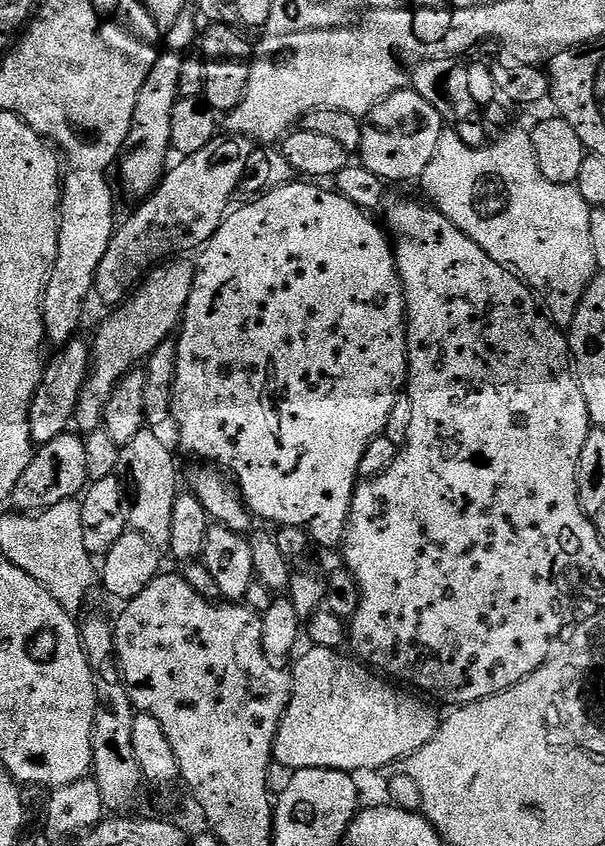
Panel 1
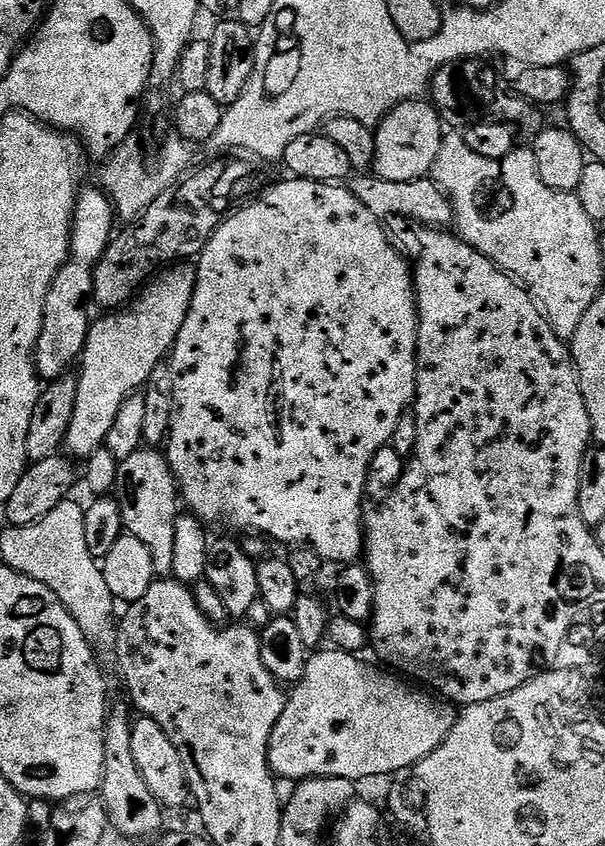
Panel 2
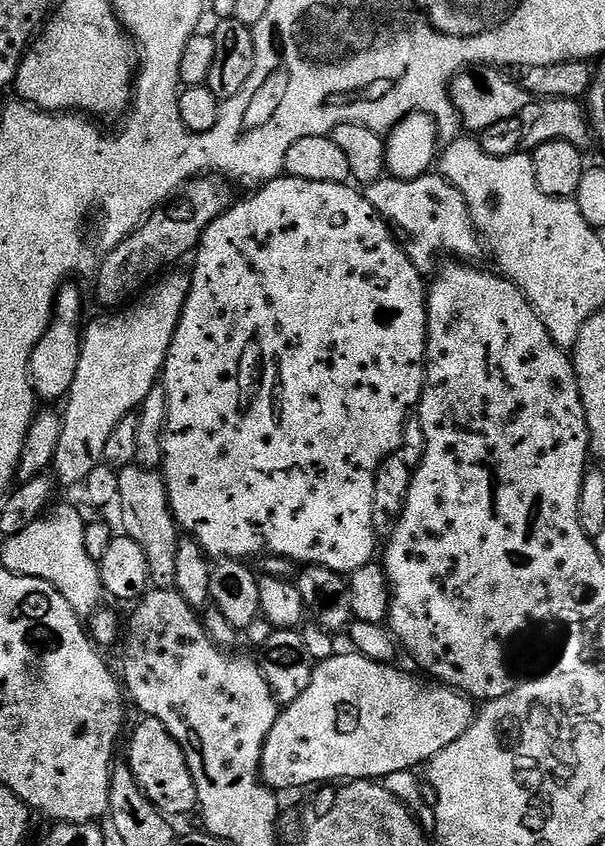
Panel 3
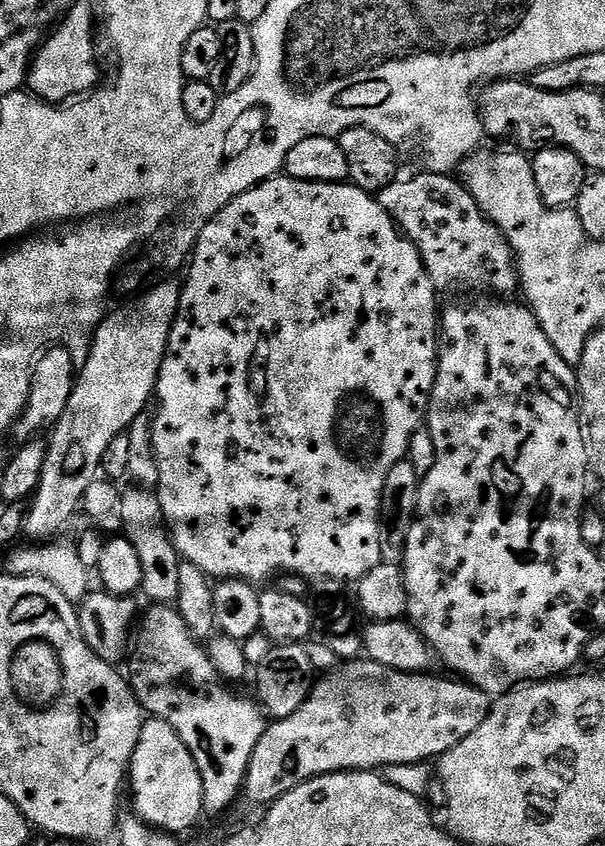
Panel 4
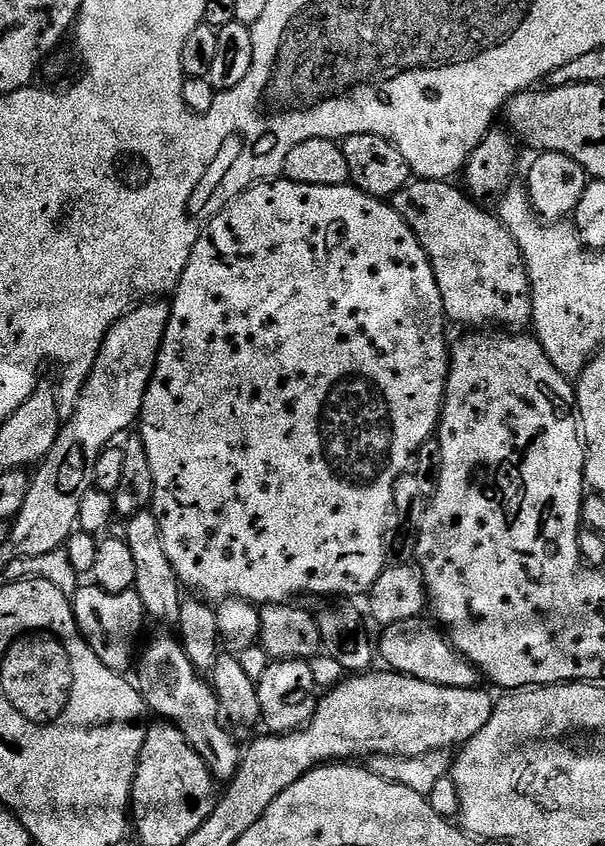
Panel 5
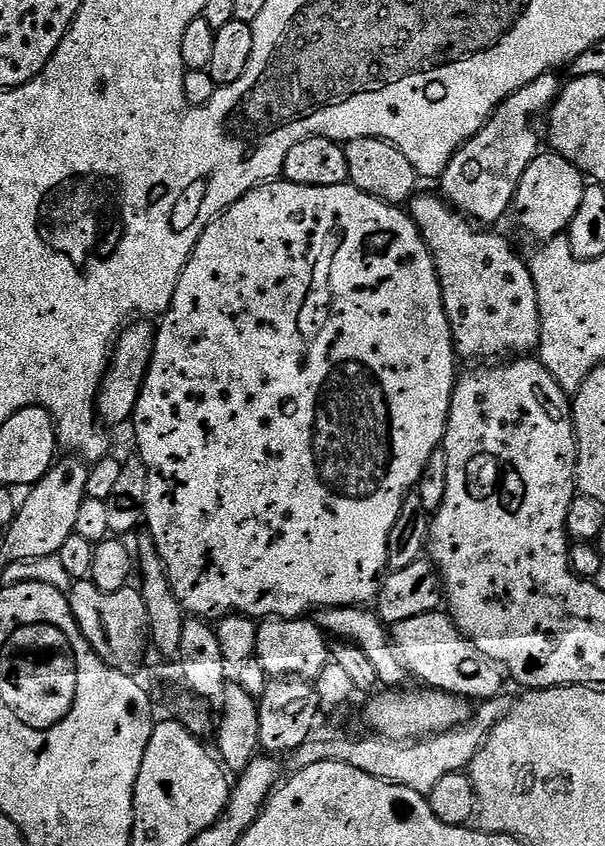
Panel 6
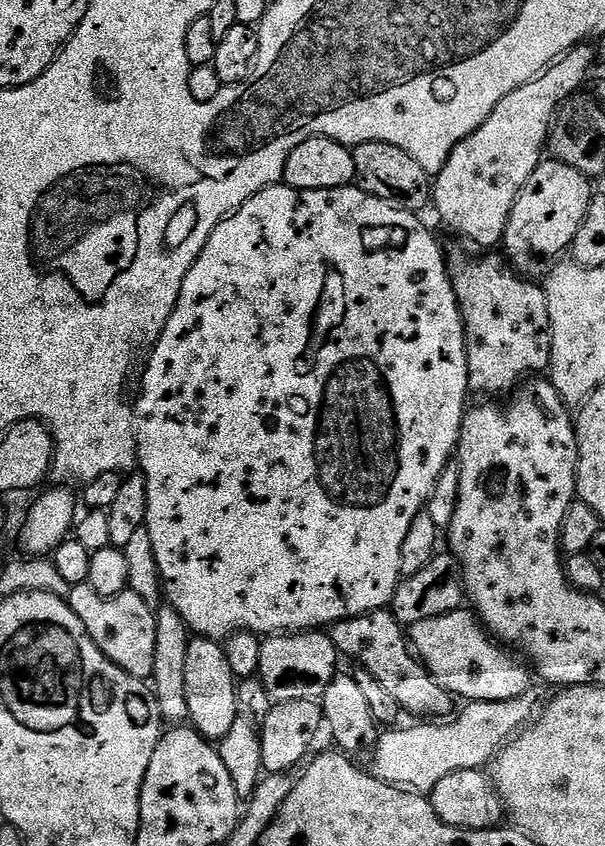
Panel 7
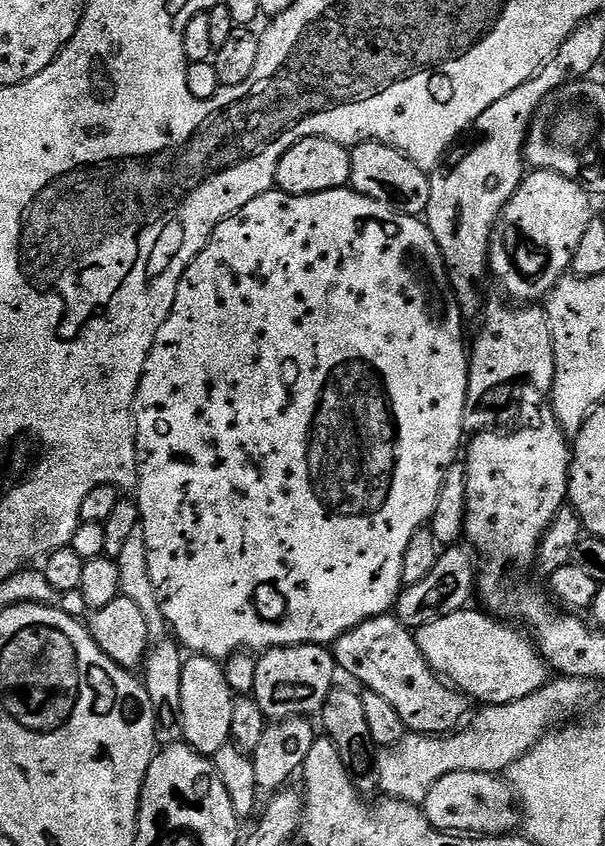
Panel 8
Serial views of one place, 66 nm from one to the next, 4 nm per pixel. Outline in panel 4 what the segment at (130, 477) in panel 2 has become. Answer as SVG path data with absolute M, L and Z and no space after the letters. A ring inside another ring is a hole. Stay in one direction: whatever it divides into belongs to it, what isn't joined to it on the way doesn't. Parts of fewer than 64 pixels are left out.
M128 486L120 497L118 520L124 523L122 535L134 546L138 559L142 562L142 586L140 592L152 599L153 605L175 605L178 598L178 570L181 558L164 522L159 495L155 491L139 486Z

